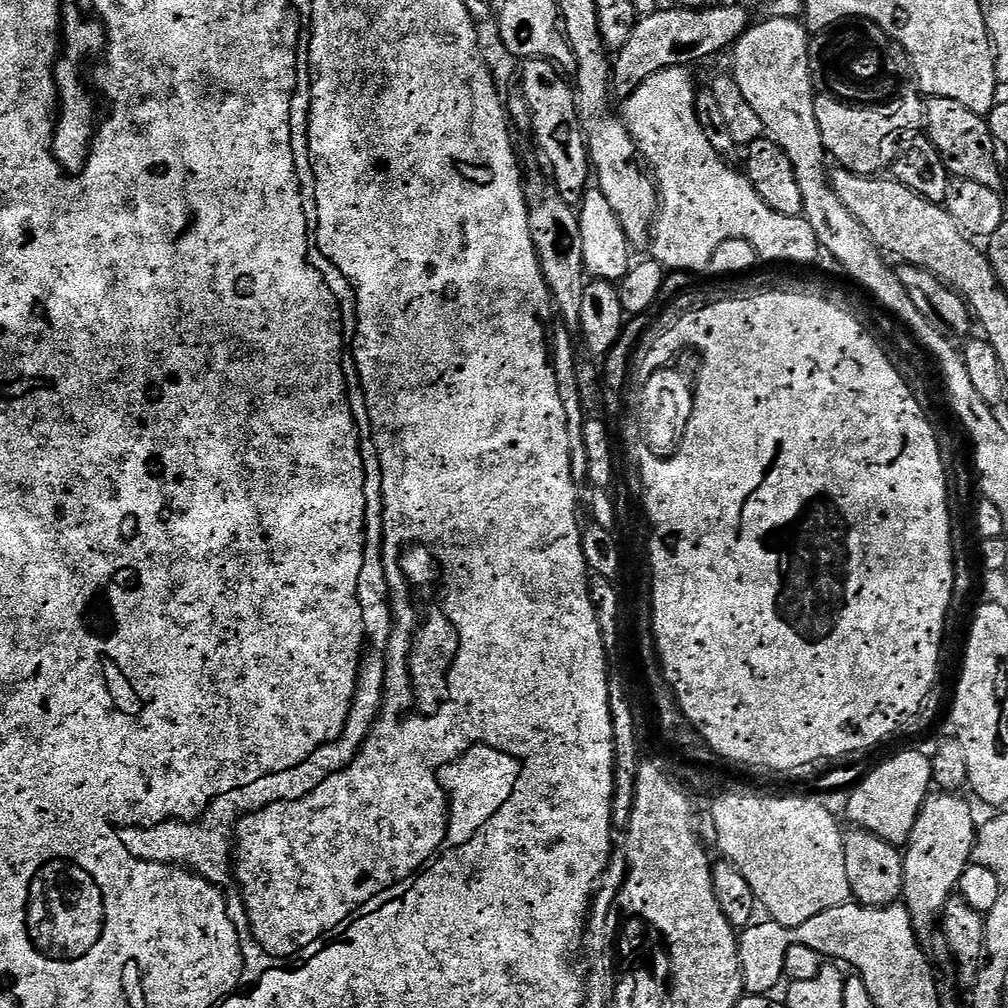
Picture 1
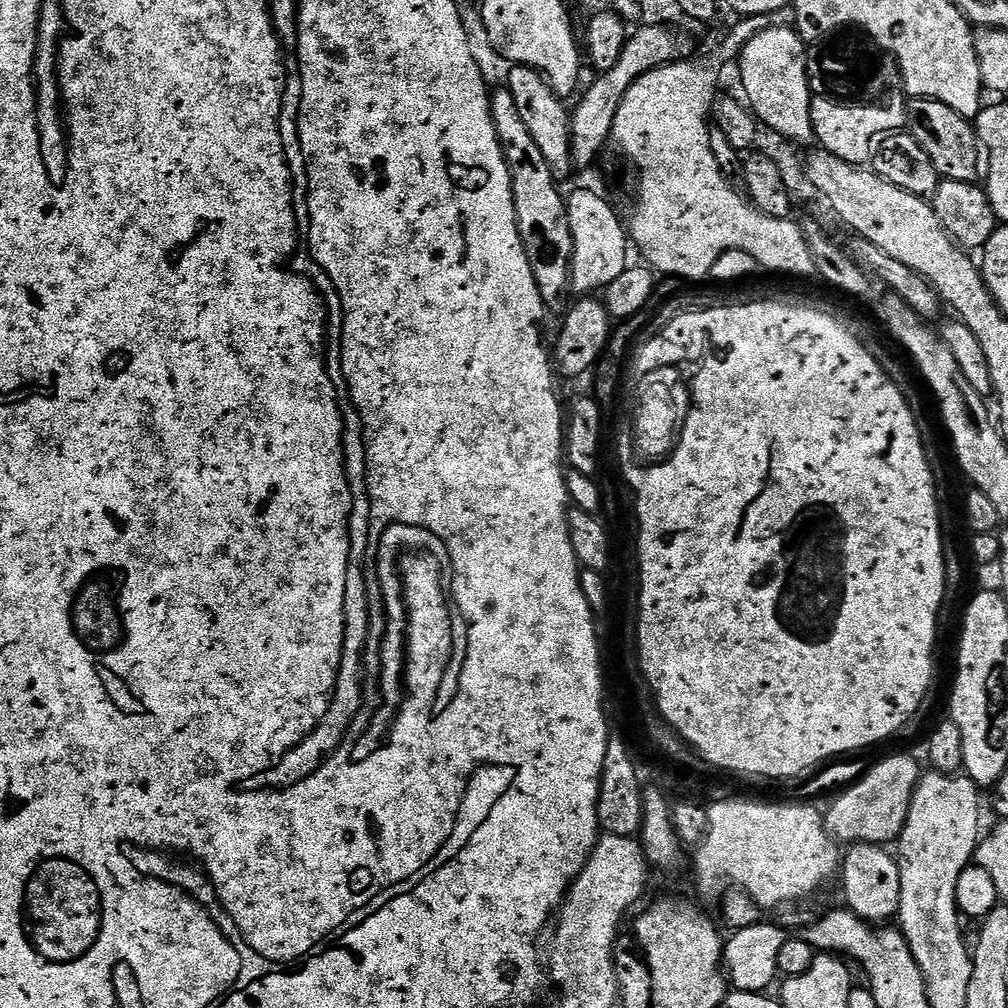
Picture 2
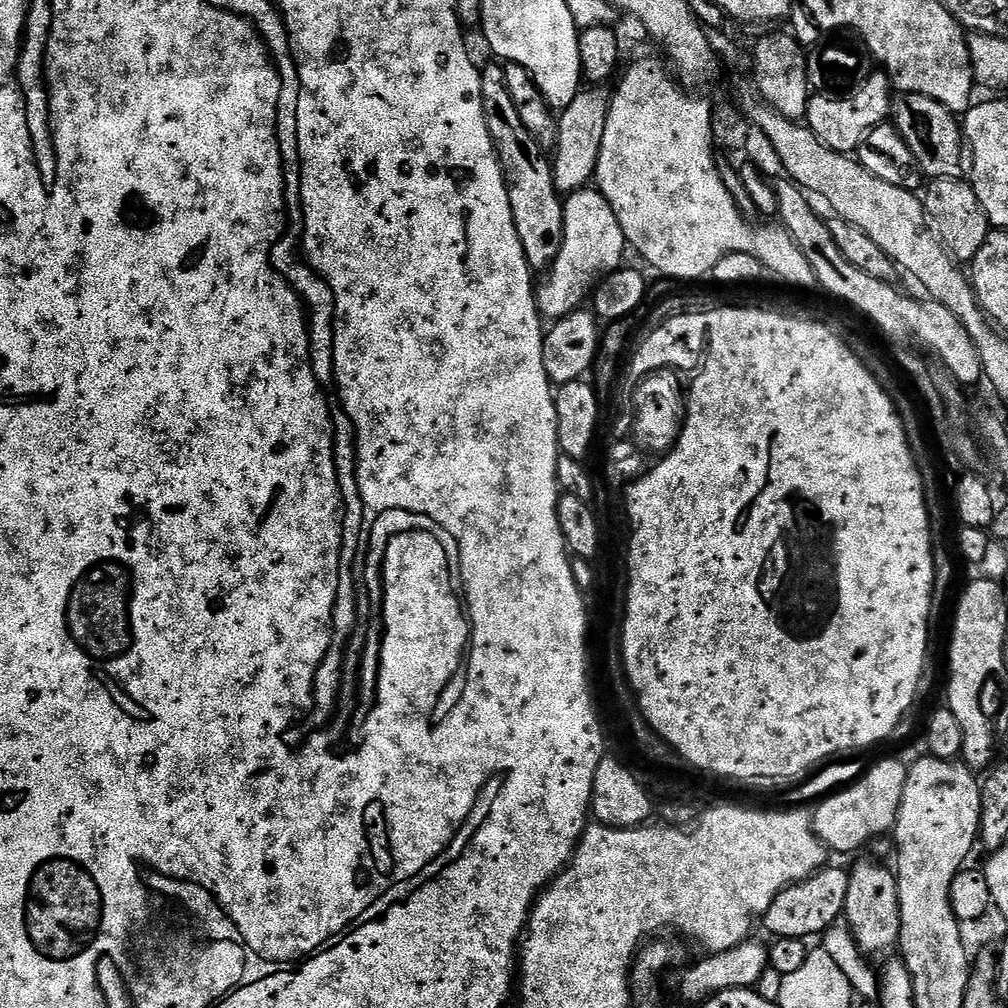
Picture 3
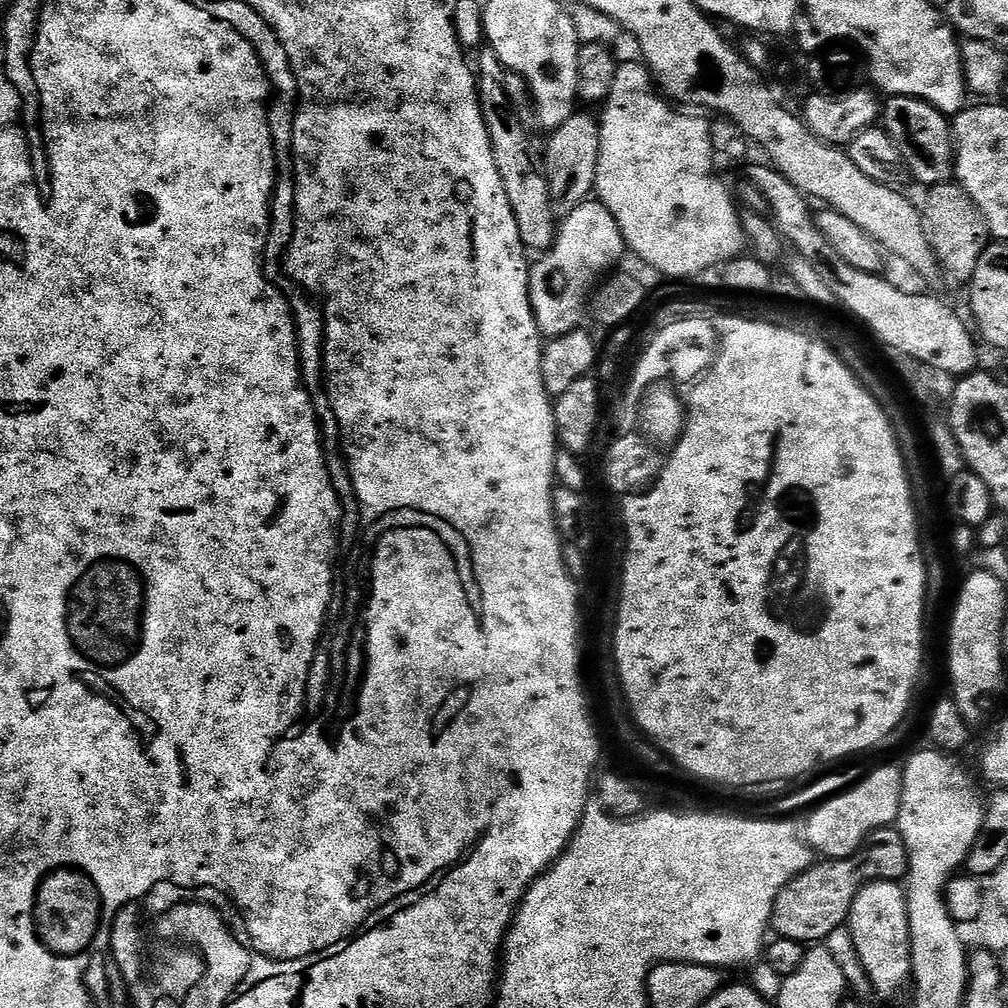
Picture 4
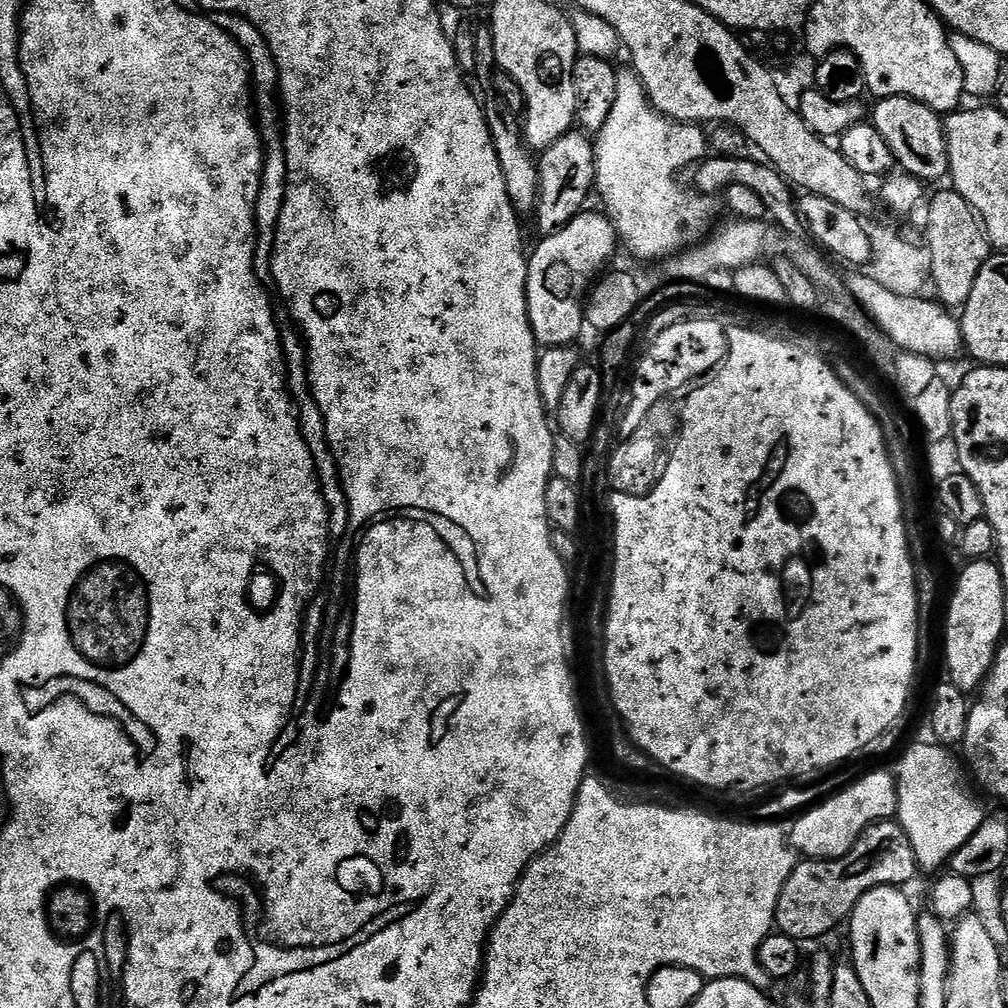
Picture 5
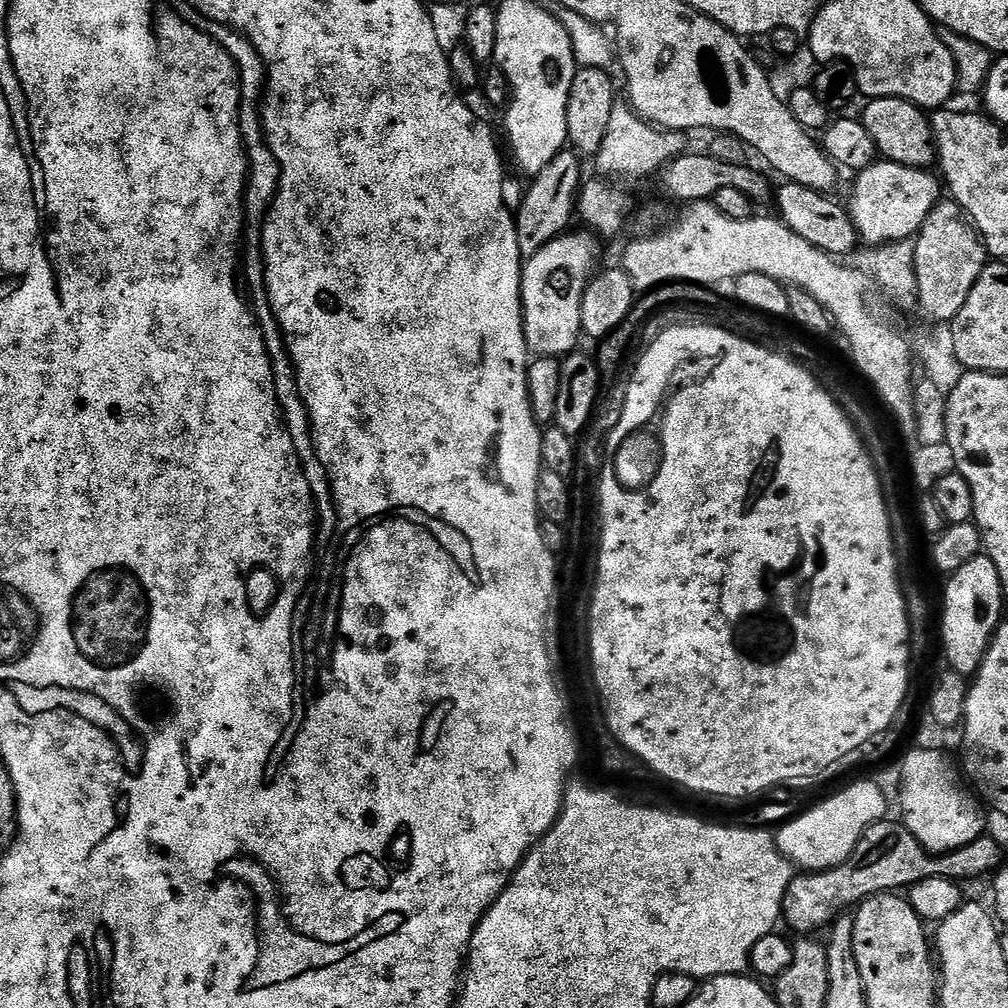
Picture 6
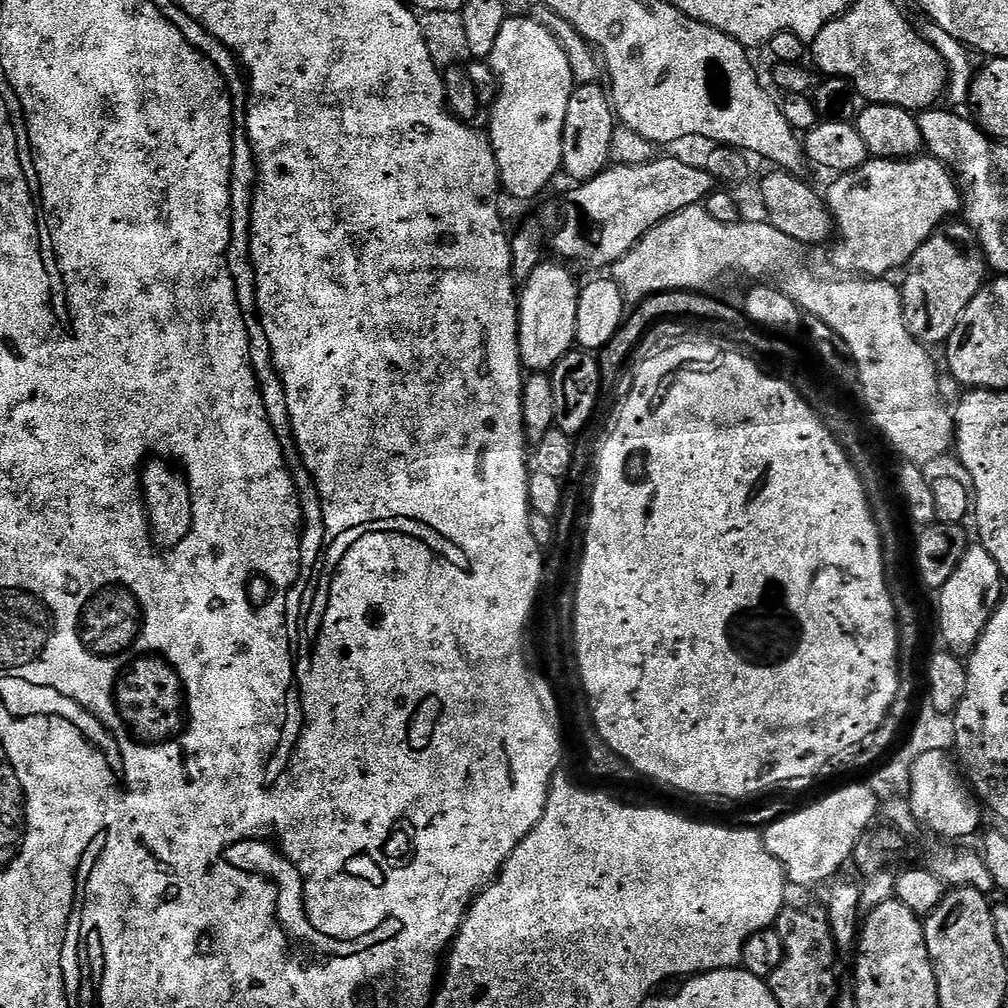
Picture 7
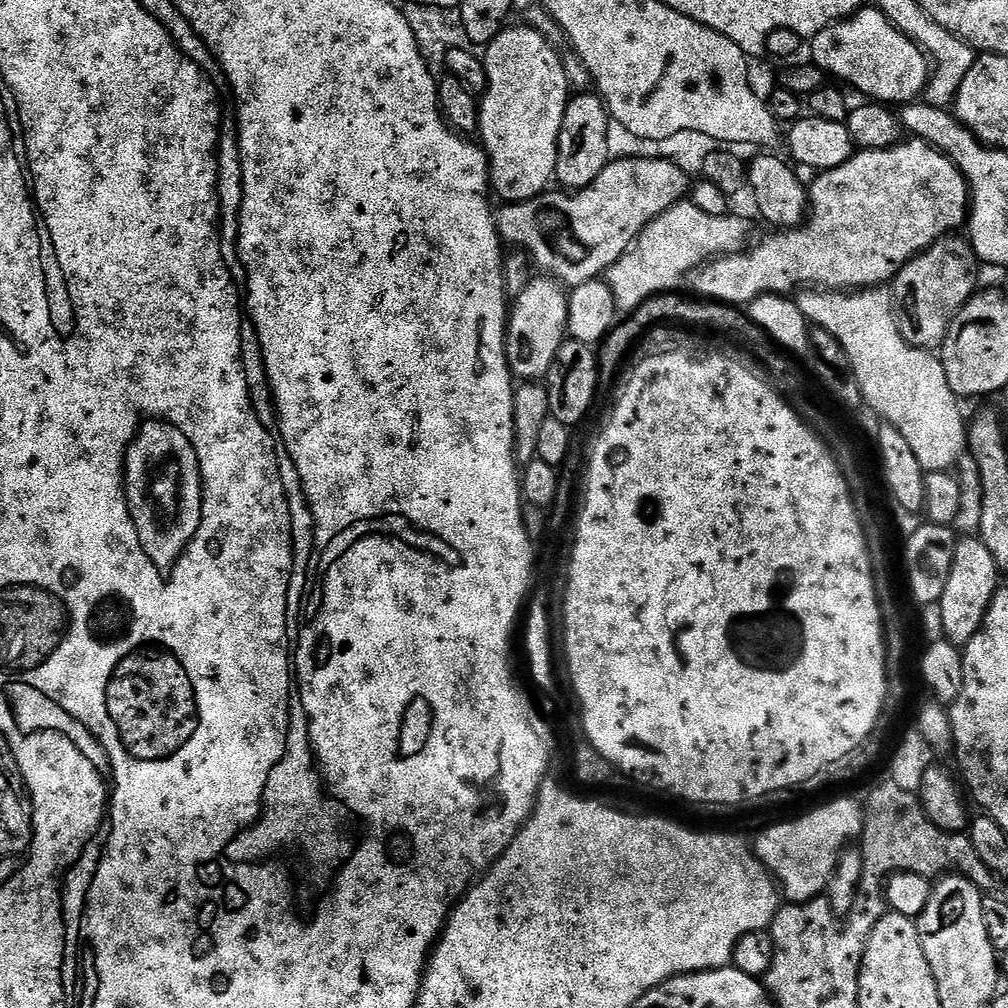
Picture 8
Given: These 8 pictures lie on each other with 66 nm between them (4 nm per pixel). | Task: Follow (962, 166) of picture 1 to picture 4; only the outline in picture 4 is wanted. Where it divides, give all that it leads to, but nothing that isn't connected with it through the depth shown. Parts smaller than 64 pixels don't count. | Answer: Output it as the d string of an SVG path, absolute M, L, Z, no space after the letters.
M888 96L882 104L882 127L890 134L894 146L902 150L913 181L931 186L946 184L956 170L956 146L949 117L932 104L916 96Z

